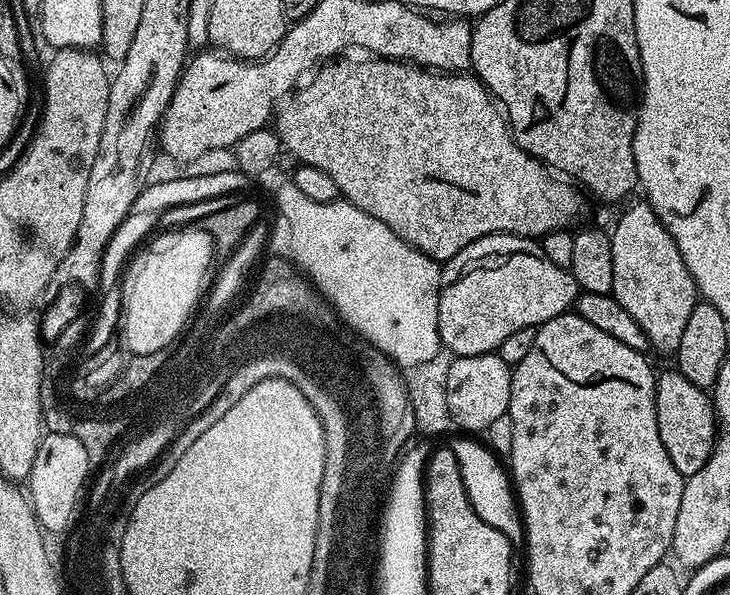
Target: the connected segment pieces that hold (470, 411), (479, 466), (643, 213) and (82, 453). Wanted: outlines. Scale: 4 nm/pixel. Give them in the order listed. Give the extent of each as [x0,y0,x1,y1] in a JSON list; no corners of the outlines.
[[446,352,512,434],[449,436,525,548],[610,202,698,354],[26,432,90,534]]

